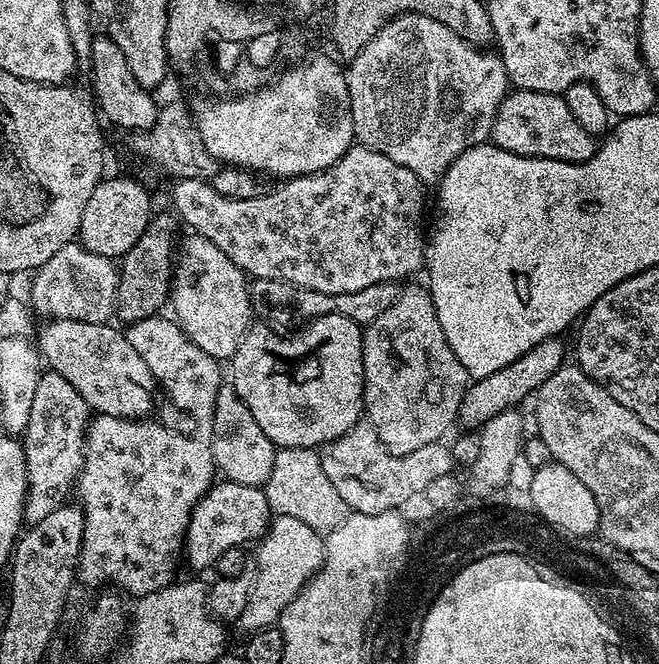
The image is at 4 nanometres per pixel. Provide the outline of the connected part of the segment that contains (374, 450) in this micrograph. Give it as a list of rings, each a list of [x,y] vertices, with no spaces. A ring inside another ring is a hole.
[[[361,422],[337,440],[323,445],[321,466],[330,484],[342,496],[345,509],[367,514],[419,497],[428,480],[441,477],[440,472],[446,475],[444,468],[450,467],[448,460],[444,460],[444,447],[437,442],[422,446],[422,450],[396,456],[384,449],[373,428]]]

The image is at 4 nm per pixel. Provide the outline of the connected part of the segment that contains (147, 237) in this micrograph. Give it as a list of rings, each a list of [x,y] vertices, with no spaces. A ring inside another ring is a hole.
[[[153,215],[142,238],[138,238],[138,242],[134,242],[132,249],[119,261],[114,316],[115,319],[125,320],[125,325],[129,326],[142,319],[155,317],[159,308],[163,304],[165,307],[169,299],[170,285],[174,280],[172,235],[176,232],[177,224],[177,221],[169,216]]]

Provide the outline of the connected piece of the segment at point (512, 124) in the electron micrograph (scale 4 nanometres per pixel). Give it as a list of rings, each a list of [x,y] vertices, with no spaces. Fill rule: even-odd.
[[[509,91],[496,112],[490,140],[502,150],[519,156],[537,156],[571,164],[588,160],[598,147],[591,134],[578,126],[578,120],[570,114],[570,106],[566,106],[563,95],[554,92]]]

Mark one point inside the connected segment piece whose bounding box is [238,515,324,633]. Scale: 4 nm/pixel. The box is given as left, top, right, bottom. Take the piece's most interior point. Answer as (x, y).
(290, 552)

